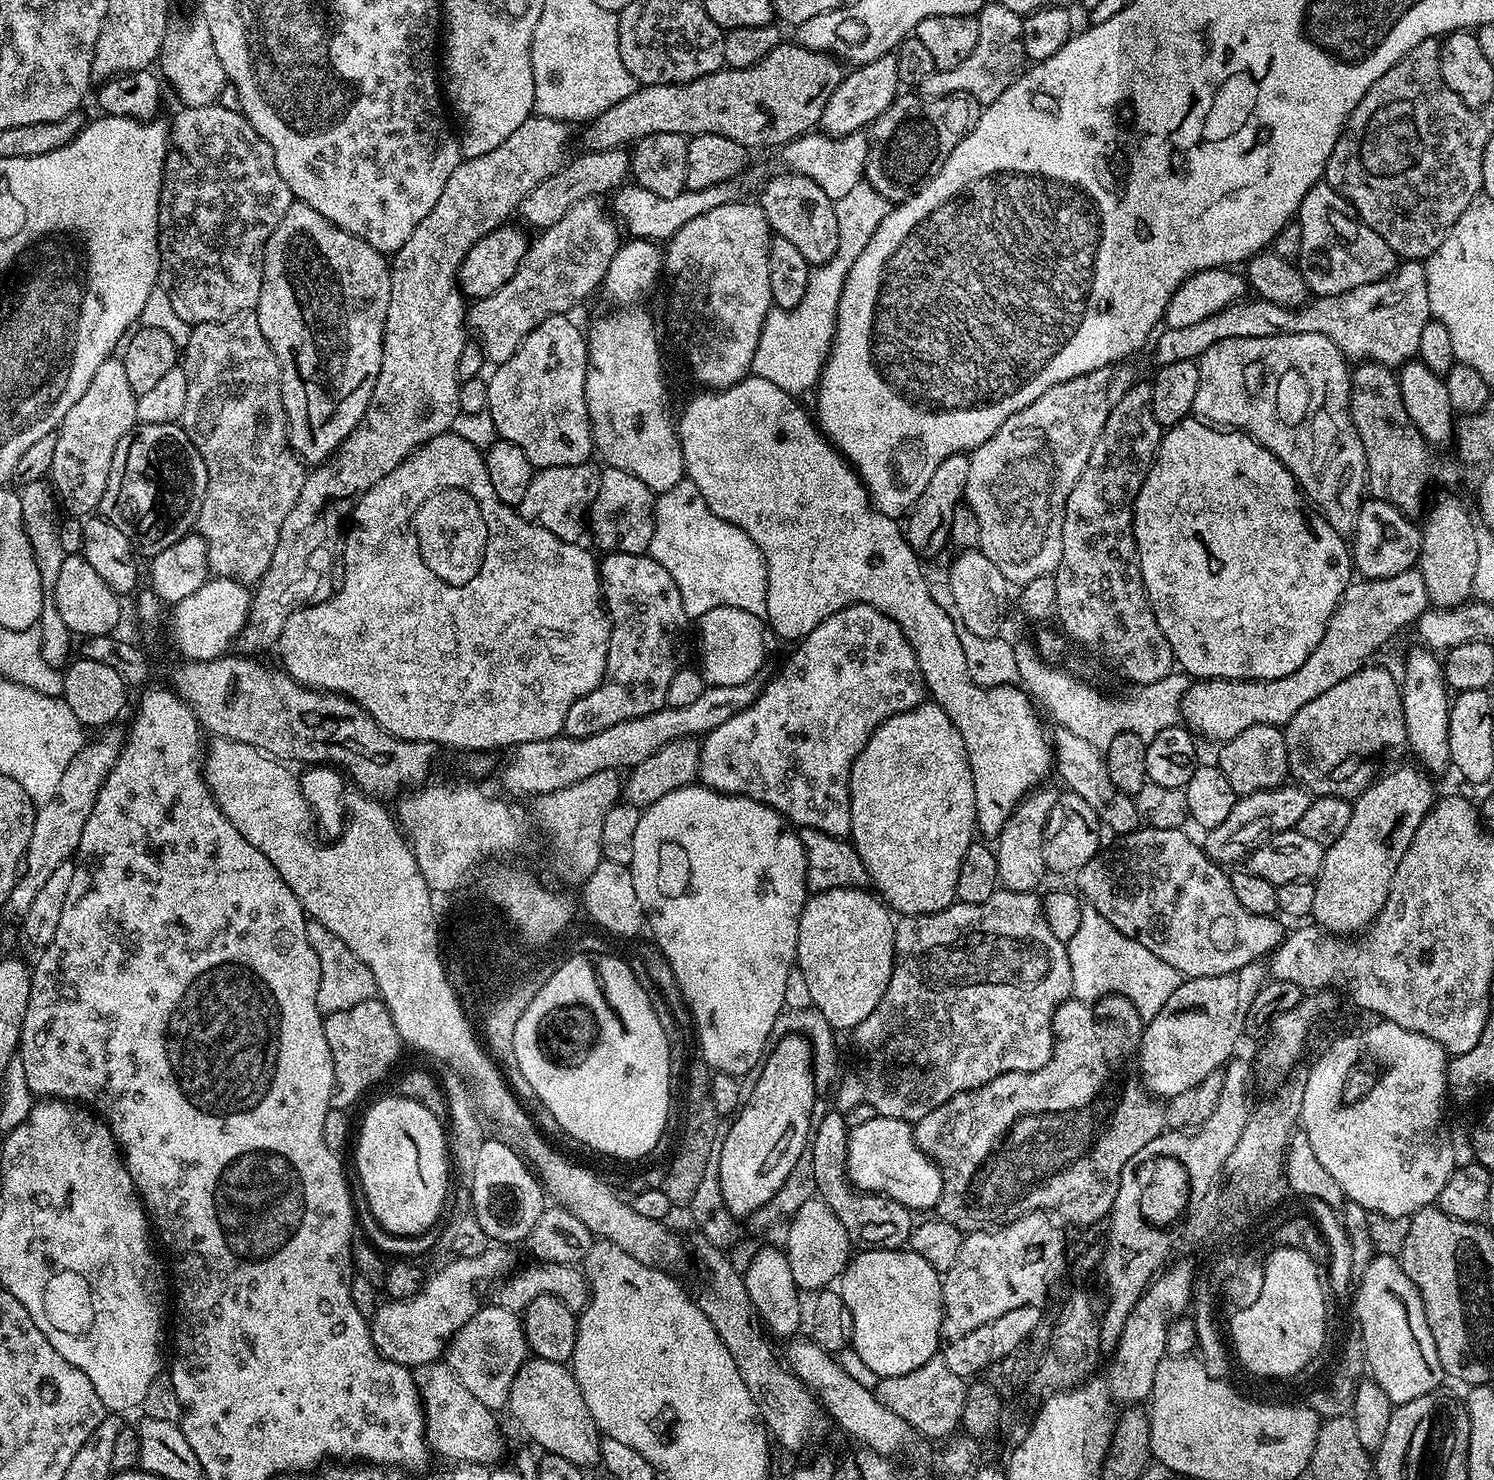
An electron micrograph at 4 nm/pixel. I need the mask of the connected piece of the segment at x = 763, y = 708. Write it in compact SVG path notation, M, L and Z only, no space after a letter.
M851 604L849 608L841 608L830 618L822 621L812 633L795 645L792 657L780 668L780 673L769 684L761 687L760 694L746 710L734 714L730 722L722 722L713 732L703 737L700 745L700 769L698 780L705 788L712 788L715 792L723 792L726 796L745 796L754 802L762 802L779 812L785 820L800 828L813 828L822 830L831 836L847 837L852 831L850 826L850 794L848 783L850 782L850 770L854 766L854 758L862 750L873 730L882 722L886 722L891 716L897 716L903 712L911 712L919 704L925 703L926 689L924 679L920 673L920 667L916 661L914 650L908 645L907 638L902 634L900 627L886 614L882 614L877 608L869 604Z

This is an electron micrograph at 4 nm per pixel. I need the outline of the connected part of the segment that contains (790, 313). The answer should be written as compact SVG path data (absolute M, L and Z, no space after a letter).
M862 182L854 186L846 198L835 201L835 205L838 214L836 256L811 269L808 289L797 308L787 309L786 314L769 314L764 319L758 348L754 350L754 375L766 378L766 382L774 382L778 390L786 390L797 398L803 397L803 392L811 393L820 383L820 372L824 368L824 361L828 359L836 331L836 303L840 300L844 280L858 254L866 250L866 242L870 242L874 230L878 230L882 218L888 213L890 202L875 192L871 184Z

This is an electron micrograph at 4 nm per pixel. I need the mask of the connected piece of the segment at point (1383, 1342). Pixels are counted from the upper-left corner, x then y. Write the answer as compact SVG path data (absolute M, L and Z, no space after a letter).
M1373 1256L1370 1266L1366 1266L1357 1284L1360 1284L1356 1288L1356 1316L1360 1319L1358 1330L1364 1339L1364 1359L1371 1379L1382 1386L1382 1390L1386 1390L1386 1398L1390 1398L1393 1405L1433 1395L1439 1389L1436 1387L1440 1380L1445 1379L1444 1367L1442 1362L1438 1362L1438 1350L1426 1322L1422 1298L1414 1282L1410 1282L1406 1270L1402 1270L1399 1259L1395 1256Z

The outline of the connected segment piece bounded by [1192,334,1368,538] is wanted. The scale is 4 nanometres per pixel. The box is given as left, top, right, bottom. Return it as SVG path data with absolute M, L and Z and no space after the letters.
M1282 334L1281 336L1271 336L1270 338L1226 338L1226 342L1218 342L1214 346L1210 346L1210 350L1206 350L1206 354L1202 354L1200 356L1198 363L1200 366L1200 373L1198 374L1198 394L1194 394L1194 406L1192 407L1193 413L1195 413L1199 419L1213 426L1219 426L1224 430L1235 430L1238 432L1243 432L1244 435L1250 436L1252 439L1258 441L1263 448L1268 448L1270 450L1270 454L1274 454L1282 462L1282 466L1286 466L1286 470L1290 470L1290 474L1296 479L1297 484L1300 485L1300 491L1304 493L1305 497L1307 497L1307 499L1311 501L1311 503L1315 505L1317 509L1319 509L1324 519L1330 522L1332 529L1335 530L1340 536L1345 538L1351 537L1356 530L1356 523L1358 522L1360 506L1366 499L1368 463L1366 462L1364 447L1362 446L1362 438L1358 438L1358 430L1352 421L1352 378L1350 375L1350 364L1345 356L1340 353L1338 346L1334 346L1334 342L1330 342L1330 338L1326 338L1322 334Z

